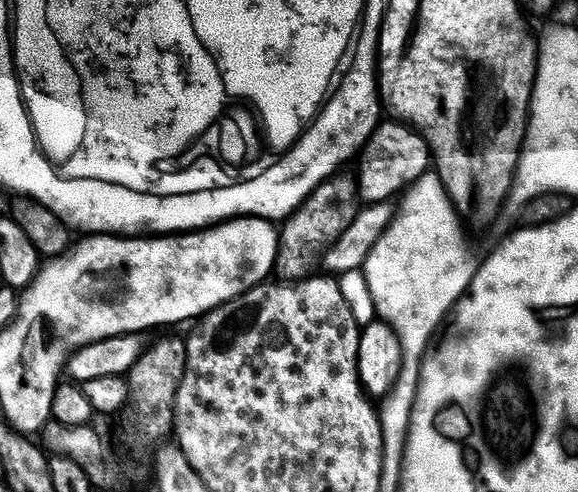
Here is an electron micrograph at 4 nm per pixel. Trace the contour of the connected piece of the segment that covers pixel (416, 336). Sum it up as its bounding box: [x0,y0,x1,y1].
[362,176,478,386]

